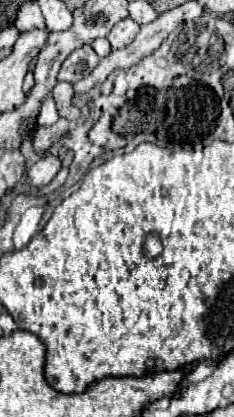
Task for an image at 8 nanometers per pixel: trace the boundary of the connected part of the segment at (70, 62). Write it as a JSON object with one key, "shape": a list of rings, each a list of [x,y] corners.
{"shape":[[[84,45],[76,51],[72,51],[68,55],[68,59],[62,63],[62,69],[58,73],[58,81],[68,81],[68,83],[76,83],[80,79],[84,79],[86,75],[92,73],[92,69],[100,63],[100,57],[96,61],[96,53],[90,45]]]}

